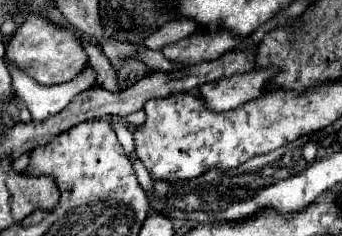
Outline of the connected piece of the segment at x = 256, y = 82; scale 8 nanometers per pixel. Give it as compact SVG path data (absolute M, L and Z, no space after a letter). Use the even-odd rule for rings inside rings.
M273 70L235 74L231 78L221 78L221 80L203 84L199 88L199 94L205 100L207 108L221 114L221 112L233 110L233 108L257 98L263 90L265 80L269 80L269 76L273 76L273 74L275 74Z

